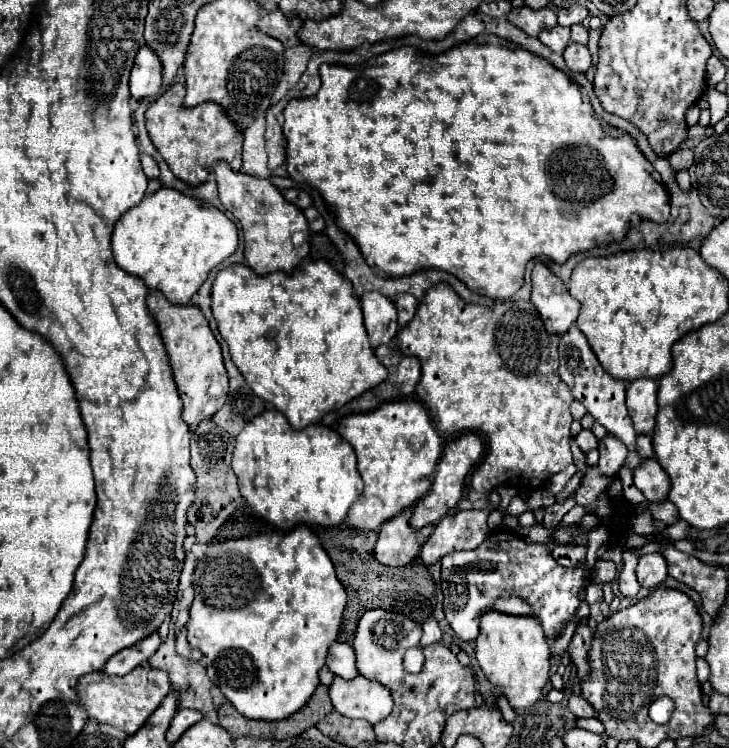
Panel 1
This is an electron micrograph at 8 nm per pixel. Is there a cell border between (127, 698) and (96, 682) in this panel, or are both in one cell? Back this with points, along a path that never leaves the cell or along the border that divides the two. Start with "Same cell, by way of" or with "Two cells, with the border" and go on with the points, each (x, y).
Same cell, by way of (112, 691)

